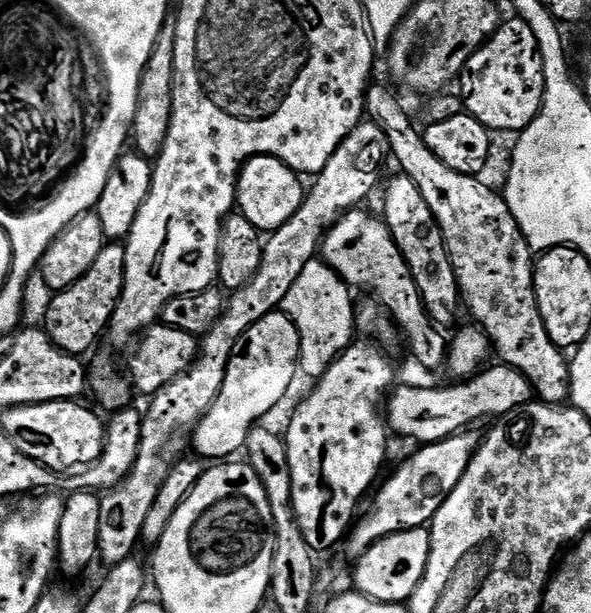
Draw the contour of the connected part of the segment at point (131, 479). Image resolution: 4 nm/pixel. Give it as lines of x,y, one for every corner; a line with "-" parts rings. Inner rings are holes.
373,121
359,123
356,129
352,129
352,133
348,133
348,137
344,137
344,141
340,141
340,149
336,149
336,153
332,153
332,157
328,157
328,165
324,165
324,169
319,175
313,176
311,183
314,184
311,187
309,184
297,213
279,231
273,232
263,242
262,260
260,267
256,269
255,276
246,287
241,287
225,300
222,316
214,322
211,331
207,331
205,335
201,336
198,358
183,375
176,377
176,381
164,385
149,400
150,408
145,408
142,416
142,432
136,463
132,465
128,477
119,487
113,487
100,498
98,559
106,562
107,568
114,567
120,561
129,559
135,554
134,546
139,546
144,521
148,517
148,509
152,509
152,505
156,501
156,493
160,493
160,485
164,485
164,477
168,477
171,467
178,462
181,454
179,451
183,447
185,439
187,442
191,438
194,426
202,419
202,414
209,409
212,401
216,401
216,397
220,393
224,383
224,373
228,369
228,361
232,357
232,349
236,345
236,341
240,341
243,333
252,325
256,325
256,321
268,317
273,311
281,308
284,297
288,297
288,289
292,289
296,277
300,277
300,272
304,270
304,265
315,262
322,240
325,239
331,225
347,211
361,208
365,204
362,202
377,189
378,174
382,171
382,162
385,159
388,159
386,133

